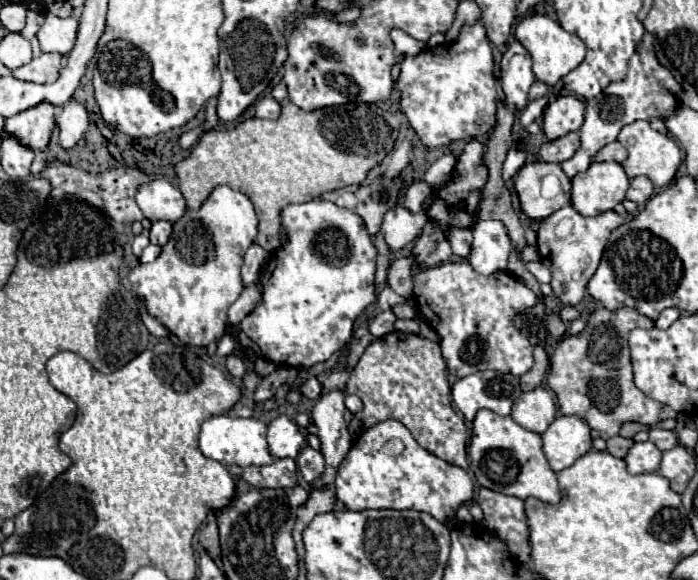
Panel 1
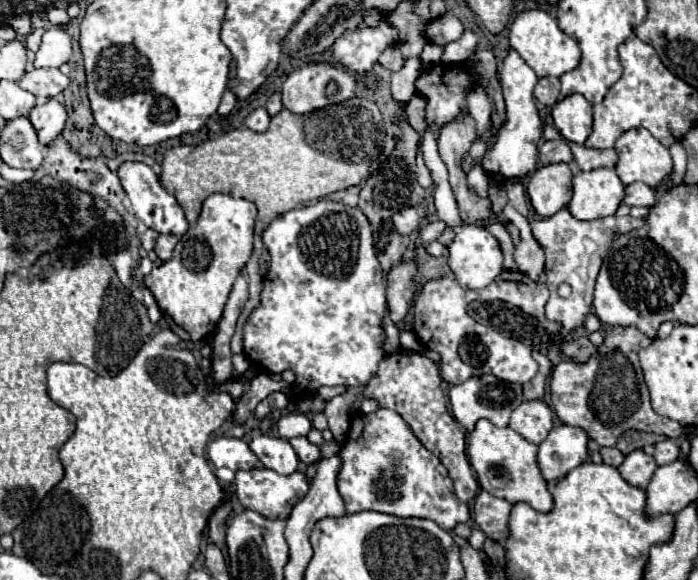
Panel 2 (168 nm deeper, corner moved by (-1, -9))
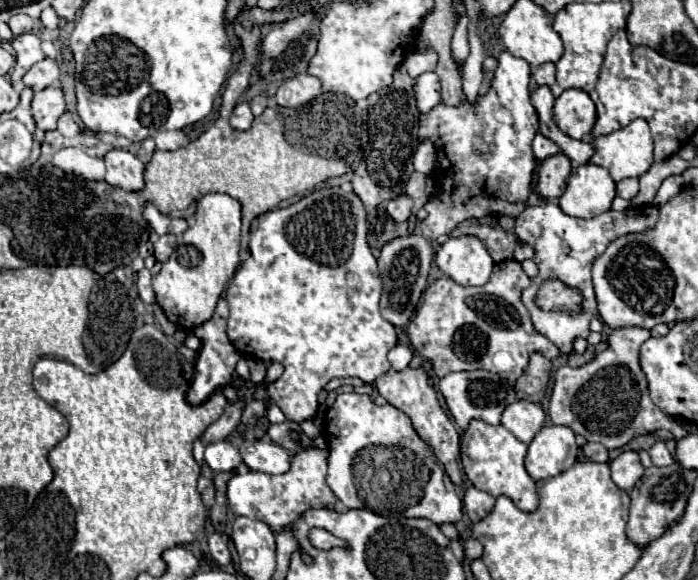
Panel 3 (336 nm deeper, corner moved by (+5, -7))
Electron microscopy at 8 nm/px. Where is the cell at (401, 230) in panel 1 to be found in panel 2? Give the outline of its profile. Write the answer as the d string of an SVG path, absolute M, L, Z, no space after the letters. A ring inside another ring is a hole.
M405 209L401 213L395 213L393 215L393 225L395 225L395 229L397 229L399 235L409 235L419 225L417 211L415 209Z

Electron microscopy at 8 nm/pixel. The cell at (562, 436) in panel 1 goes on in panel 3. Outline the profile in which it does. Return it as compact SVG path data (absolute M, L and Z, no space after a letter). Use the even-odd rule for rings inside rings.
M545 425L529 443L525 469L533 481L555 477L577 461L575 433L565 425Z

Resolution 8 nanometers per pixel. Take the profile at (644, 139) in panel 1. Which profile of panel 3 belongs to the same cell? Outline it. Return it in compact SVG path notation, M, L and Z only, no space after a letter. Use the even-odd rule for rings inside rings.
M635 119L615 133L595 137L591 139L591 145L595 147L595 153L589 163L605 167L611 173L613 181L621 181L625 177L641 177L653 163L653 137L645 119Z

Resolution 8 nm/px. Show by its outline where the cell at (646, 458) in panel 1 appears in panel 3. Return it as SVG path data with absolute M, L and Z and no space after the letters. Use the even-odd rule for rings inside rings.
M623 451L617 459L611 461L611 479L623 491L629 491L643 475L643 465L635 451Z

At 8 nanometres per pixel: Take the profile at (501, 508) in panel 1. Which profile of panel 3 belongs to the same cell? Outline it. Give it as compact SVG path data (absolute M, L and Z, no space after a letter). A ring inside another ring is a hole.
M469 487L465 491L465 497L463 497L463 503L465 503L465 511L469 515L471 521L479 521L483 517L487 517L495 505L495 497L487 495L485 491L479 491L475 487Z

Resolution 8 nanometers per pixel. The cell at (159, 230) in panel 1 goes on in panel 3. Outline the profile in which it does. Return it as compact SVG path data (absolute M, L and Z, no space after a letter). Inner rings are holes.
M161 235L161 237L155 237L153 241L153 247L155 247L155 259L159 263L165 263L169 259L169 255L173 253L175 249L175 235Z

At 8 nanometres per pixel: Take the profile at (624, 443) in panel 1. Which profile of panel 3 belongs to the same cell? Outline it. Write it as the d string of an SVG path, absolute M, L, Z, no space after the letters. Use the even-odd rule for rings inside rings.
M585 443L583 445L583 455L591 461L597 461L597 463L607 463L609 461L609 451L601 443Z

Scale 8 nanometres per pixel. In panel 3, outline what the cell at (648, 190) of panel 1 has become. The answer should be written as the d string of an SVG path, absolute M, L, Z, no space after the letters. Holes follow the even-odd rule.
M623 179L617 183L617 195L623 199L633 199L639 193L639 181L637 179Z

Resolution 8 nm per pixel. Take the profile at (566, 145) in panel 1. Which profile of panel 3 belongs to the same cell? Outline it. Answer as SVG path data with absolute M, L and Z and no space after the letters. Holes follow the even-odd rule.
M537 133L535 135L535 139L533 139L533 153L535 153L535 157L539 159L539 161L543 161L543 159L547 159L547 157L551 157L551 155L557 155L561 149L551 141L551 139L547 139L545 135L541 135L541 133Z

